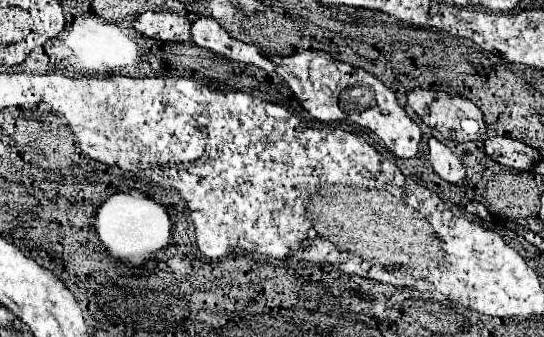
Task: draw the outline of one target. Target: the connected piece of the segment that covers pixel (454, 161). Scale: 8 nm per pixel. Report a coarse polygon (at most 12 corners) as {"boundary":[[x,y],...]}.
{"boundary":[[429,138],[435,174],[451,184],[465,176],[461,160],[437,138]]}

